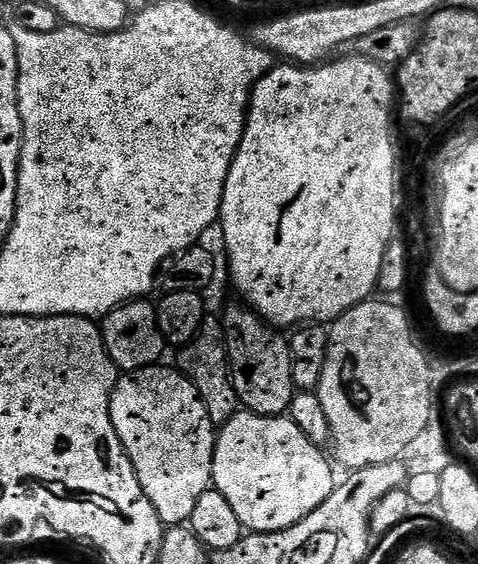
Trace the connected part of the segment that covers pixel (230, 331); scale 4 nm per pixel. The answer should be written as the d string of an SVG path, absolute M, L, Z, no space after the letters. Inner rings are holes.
M242 304L230 306L226 310L226 326L224 325L224 338L228 343L228 358L230 380L234 383L234 390L238 394L239 403L249 413L268 414L271 416L282 416L290 409L290 401L293 400L296 387L292 376L292 359L287 339L281 338L277 329L271 328L257 314L248 312L247 307Z

